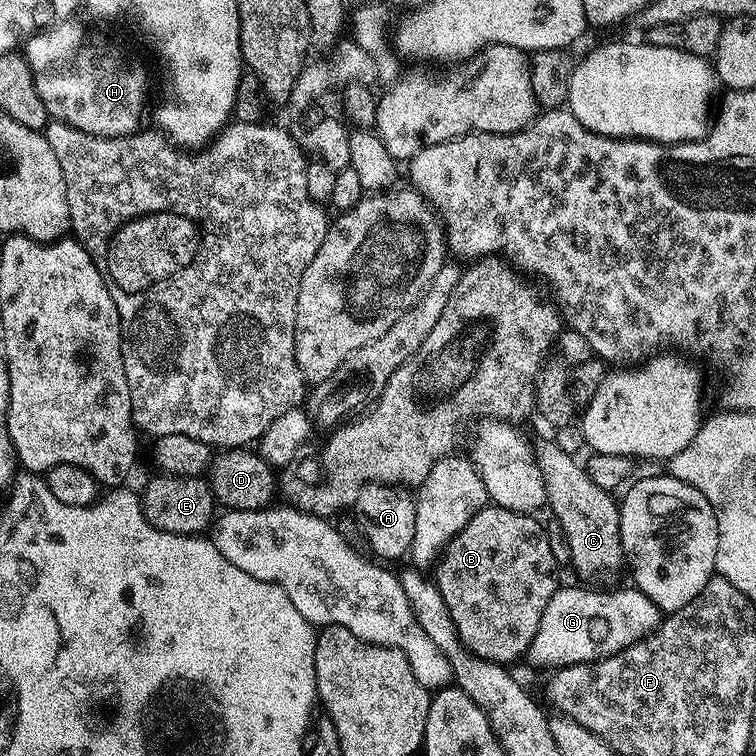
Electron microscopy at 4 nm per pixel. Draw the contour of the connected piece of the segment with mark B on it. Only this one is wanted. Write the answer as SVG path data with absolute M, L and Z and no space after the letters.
M495 506L483 508L444 547L435 565L434 579L456 627L456 636L473 656L512 666L519 656L523 657L527 653L528 647L534 642L534 634L538 634L546 602L550 602L558 587L558 565L554 554L550 554L545 525L540 525L536 519L535 515L526 512L511 512Z

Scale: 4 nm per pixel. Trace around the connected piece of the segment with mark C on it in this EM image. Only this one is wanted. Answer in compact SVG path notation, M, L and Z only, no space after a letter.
M555 439L537 443L534 451L546 486L547 507L552 508L555 523L562 526L562 534L566 534L566 542L570 542L571 571L576 571L584 580L593 580L596 583L593 585L604 586L602 584L626 564L620 541L620 509L613 493L602 490L576 456L558 450Z

